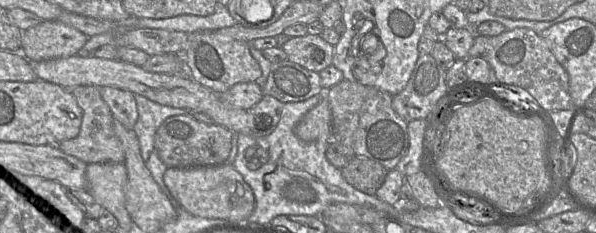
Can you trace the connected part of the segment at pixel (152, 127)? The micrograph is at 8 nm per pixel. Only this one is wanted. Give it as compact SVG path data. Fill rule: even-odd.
M134 95L138 110L134 131L139 139L142 158L144 162L147 162L155 148L155 135L162 123L172 116L189 116L190 110L160 105L142 95Z

